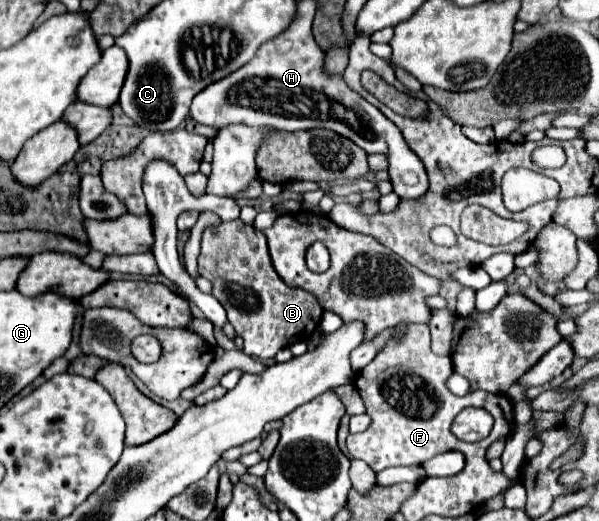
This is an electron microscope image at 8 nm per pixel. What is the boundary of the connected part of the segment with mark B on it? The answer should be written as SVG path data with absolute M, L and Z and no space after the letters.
M239 218L231 222L221 222L219 226L207 228L203 232L201 240L201 254L199 254L199 274L207 278L213 286L211 294L221 302L221 306L227 310L227 320L233 324L235 332L243 336L243 352L257 360L271 360L281 348L289 348L295 342L305 342L311 338L311 334L317 330L321 322L321 306L317 304L317 298L313 294L301 290L301 288L289 288L273 270L273 264L269 260L267 240L265 236L255 230L253 226L243 224Z

